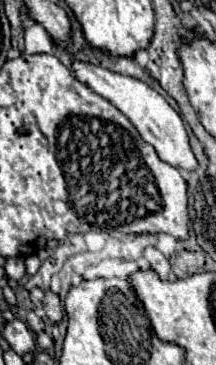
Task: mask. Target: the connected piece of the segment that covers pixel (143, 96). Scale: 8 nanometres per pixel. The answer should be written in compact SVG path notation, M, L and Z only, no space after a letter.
M72 60L68 70L70 70L72 78L82 82L84 86L94 90L96 94L100 94L108 102L112 102L124 116L128 116L128 120L136 126L140 136L148 144L152 144L152 148L156 150L160 160L164 160L164 162L168 162L172 166L184 168L184 170L194 170L196 168L198 162L196 162L196 158L194 158L194 154L190 150L182 118L178 116L178 112L156 90L152 90L148 84L144 84L144 82L140 82L136 78L116 74L116 72L106 70L106 68L82 62L82 60Z

